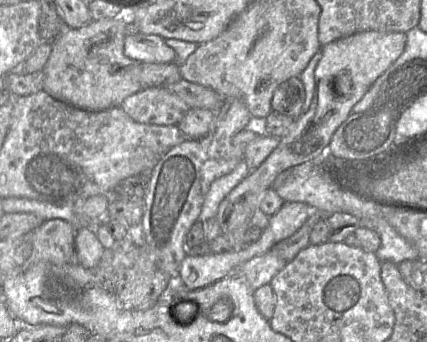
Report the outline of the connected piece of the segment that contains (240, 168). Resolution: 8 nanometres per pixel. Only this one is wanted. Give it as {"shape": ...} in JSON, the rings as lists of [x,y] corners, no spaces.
{"shape":[[[241,159],[229,174],[214,180],[205,196],[198,221],[203,223],[211,218],[216,218],[222,200],[246,178],[249,173],[247,163],[244,159]]]}

